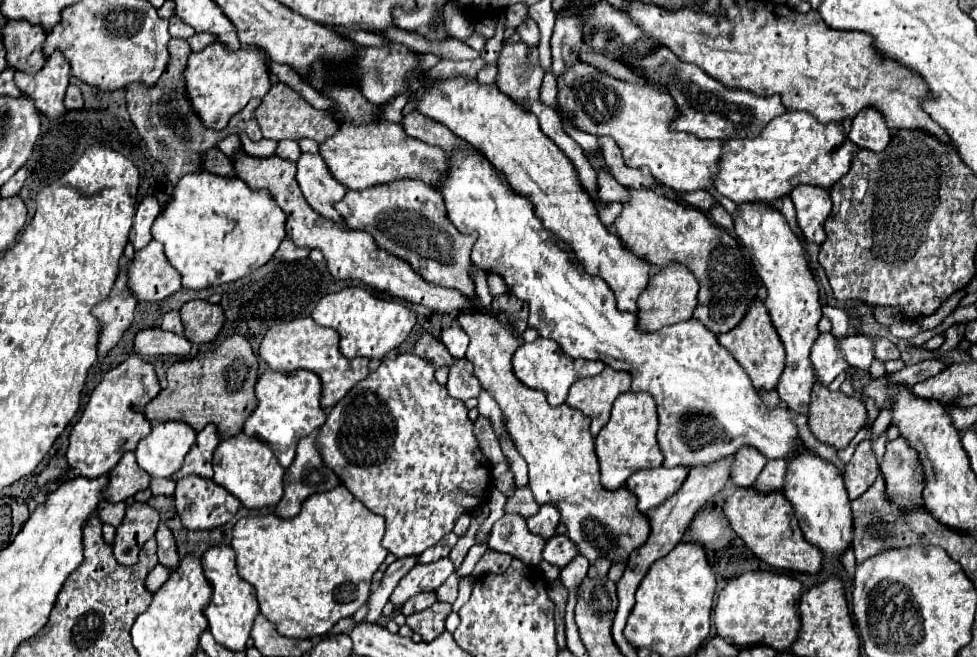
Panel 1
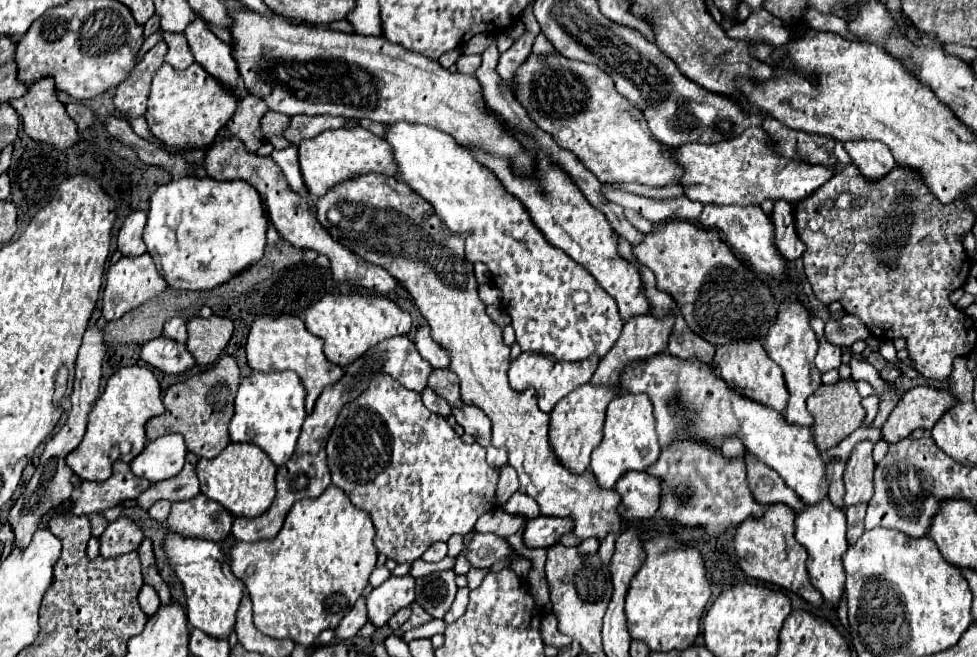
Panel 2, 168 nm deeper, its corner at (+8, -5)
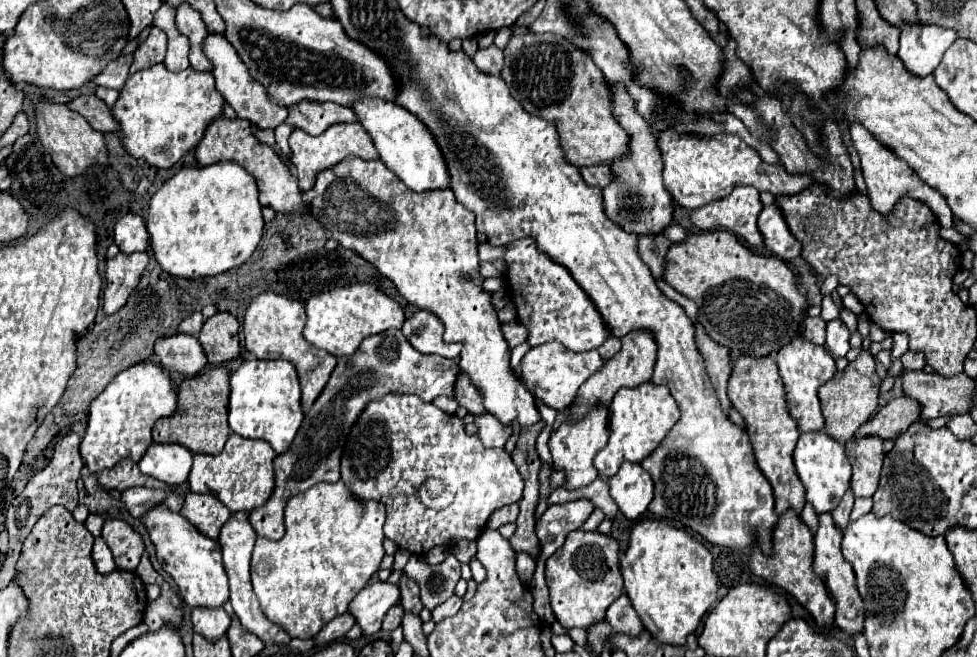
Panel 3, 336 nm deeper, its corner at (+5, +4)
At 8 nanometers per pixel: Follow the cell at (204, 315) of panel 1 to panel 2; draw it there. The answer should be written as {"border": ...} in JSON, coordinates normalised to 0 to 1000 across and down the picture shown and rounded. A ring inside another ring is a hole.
{"border":[[[217,479],[213,486],[209,486],[209,482],[197,482],[197,486],[192,486],[190,495],[192,495],[192,519],[190,519],[190,528],[192,528],[192,534],[199,540],[199,546],[205,556],[217,556],[225,543],[227,531],[235,519],[235,510],[237,510],[237,501],[240,501],[235,486],[223,482],[223,479]]]}

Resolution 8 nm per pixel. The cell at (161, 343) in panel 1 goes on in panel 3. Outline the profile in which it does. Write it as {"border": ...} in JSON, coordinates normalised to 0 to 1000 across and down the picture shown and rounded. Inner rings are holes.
{"border":[[[179,508],[179,514],[165,514],[159,524],[159,542],[167,560],[189,572],[200,572],[212,554],[208,527],[200,511]]]}

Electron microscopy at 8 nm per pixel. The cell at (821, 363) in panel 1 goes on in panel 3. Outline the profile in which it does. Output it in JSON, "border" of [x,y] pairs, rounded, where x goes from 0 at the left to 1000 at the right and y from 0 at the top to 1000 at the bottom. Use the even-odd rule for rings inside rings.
{"border":[[[857,484],[846,490],[846,521],[853,542],[865,542],[869,536],[869,502],[867,496]]]}

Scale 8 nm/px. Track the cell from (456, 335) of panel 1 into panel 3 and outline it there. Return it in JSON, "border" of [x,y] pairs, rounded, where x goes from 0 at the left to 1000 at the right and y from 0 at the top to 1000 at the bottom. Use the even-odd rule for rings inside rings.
{"border":[[[427,472],[415,487],[410,499],[419,524],[431,539],[449,539],[455,545],[466,545],[474,524],[458,524],[453,518],[453,490],[439,472]]]}

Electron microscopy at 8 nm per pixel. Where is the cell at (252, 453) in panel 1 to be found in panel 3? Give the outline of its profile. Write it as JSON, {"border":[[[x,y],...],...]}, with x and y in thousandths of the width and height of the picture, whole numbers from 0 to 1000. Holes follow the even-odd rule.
{"border":[[[236,661],[228,688],[222,694],[200,691],[193,718],[193,743],[202,752],[218,752],[224,758],[236,782],[245,776],[261,776],[269,770],[279,749],[279,697],[284,691],[269,670],[253,670]]]}

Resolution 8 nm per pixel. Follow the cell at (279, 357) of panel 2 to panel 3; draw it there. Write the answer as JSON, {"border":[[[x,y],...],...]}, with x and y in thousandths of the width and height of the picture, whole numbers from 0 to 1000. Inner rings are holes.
{"border":[[[269,444],[257,457],[251,475],[249,508],[251,508],[251,530],[265,548],[288,545],[296,548],[302,557],[308,581],[308,618],[310,624],[316,624],[320,609],[329,600],[331,588],[335,584],[345,548],[341,539],[335,539],[333,533],[318,527],[310,514],[310,496],[312,496],[312,469],[306,457],[286,451],[281,444]]]}

